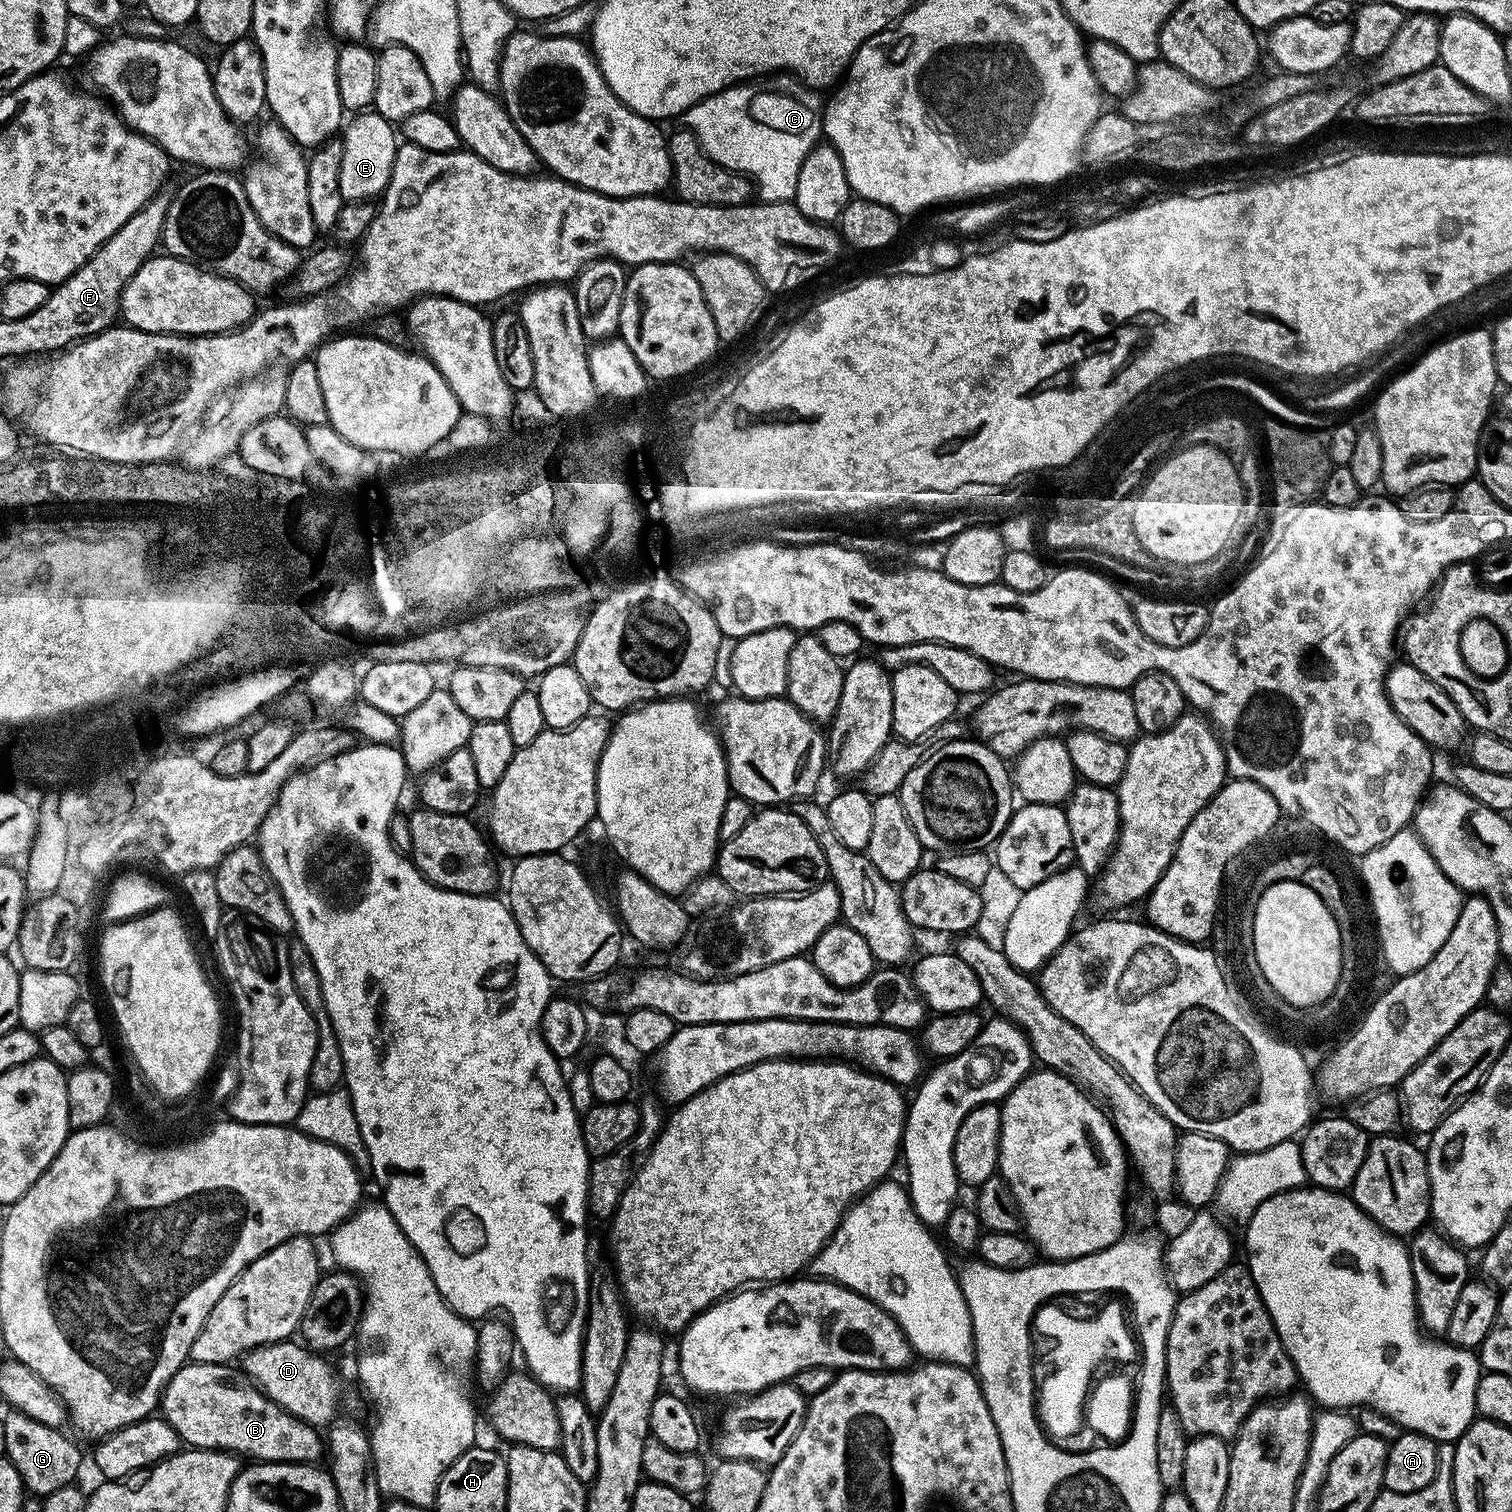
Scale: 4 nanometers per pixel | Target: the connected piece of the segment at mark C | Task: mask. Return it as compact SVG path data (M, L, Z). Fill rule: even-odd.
M788 74L764 78L759 82L733 84L718 94L699 100L690 106L682 117L683 127L696 135L704 153L722 167L749 177L754 192L763 203L783 204L795 201L798 186L798 170L806 162L806 154L816 147L822 136L822 100L807 84Z

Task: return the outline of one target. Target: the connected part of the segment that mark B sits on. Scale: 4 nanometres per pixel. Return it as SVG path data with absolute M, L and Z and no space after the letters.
M191 1362L183 1364L178 1370L178 1374L174 1374L174 1378L170 1378L170 1382L164 1385L164 1394L160 1398L160 1408L162 1409L163 1419L167 1420L170 1426L174 1426L174 1430L181 1438L185 1445L194 1448L215 1448L222 1452L230 1452L237 1457L245 1458L244 1456L253 1456L251 1459L256 1462L279 1462L281 1464L295 1464L297 1462L316 1462L319 1461L319 1456L322 1457L326 1452L326 1440L323 1435L320 1436L315 1427L306 1422L302 1422L298 1418L294 1418L285 1408L278 1406L271 1400L265 1392L253 1384L249 1376L244 1375L243 1371L237 1370L235 1367L227 1364L193 1364Z

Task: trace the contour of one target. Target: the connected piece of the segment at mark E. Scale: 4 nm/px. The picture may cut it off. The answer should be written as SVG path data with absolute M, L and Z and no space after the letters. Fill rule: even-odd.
M374 110L355 113L342 128L342 162L338 186L345 202L372 202L383 193L394 170L398 132L393 121ZM397 136L397 140L396 140Z

